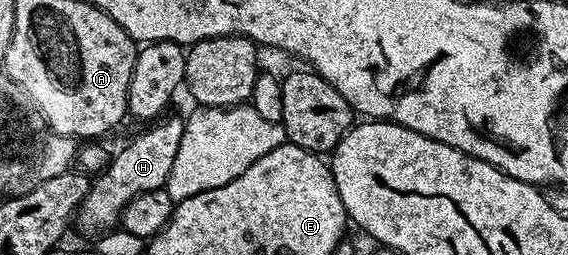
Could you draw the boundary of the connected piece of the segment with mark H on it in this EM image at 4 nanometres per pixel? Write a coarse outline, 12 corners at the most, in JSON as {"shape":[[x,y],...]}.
{"shape":[[158,119],[89,185],[75,228],[96,238],[164,188],[184,119]]}

